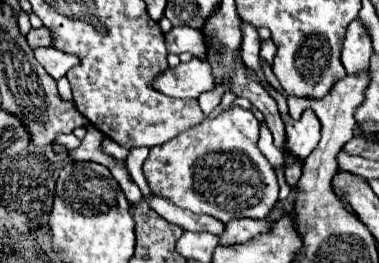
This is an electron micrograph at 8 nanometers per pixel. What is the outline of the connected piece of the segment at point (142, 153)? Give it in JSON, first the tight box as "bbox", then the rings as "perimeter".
{"bbox":[124,148,152,198],"perimeter":[[[132,148],[132,150],[128,150],[128,156],[124,160],[132,180],[138,184],[138,188],[140,188],[140,192],[145,198],[152,194],[148,184],[146,184],[144,174],[142,174],[142,164],[144,164],[146,158],[148,158],[148,150],[146,148]]]}

